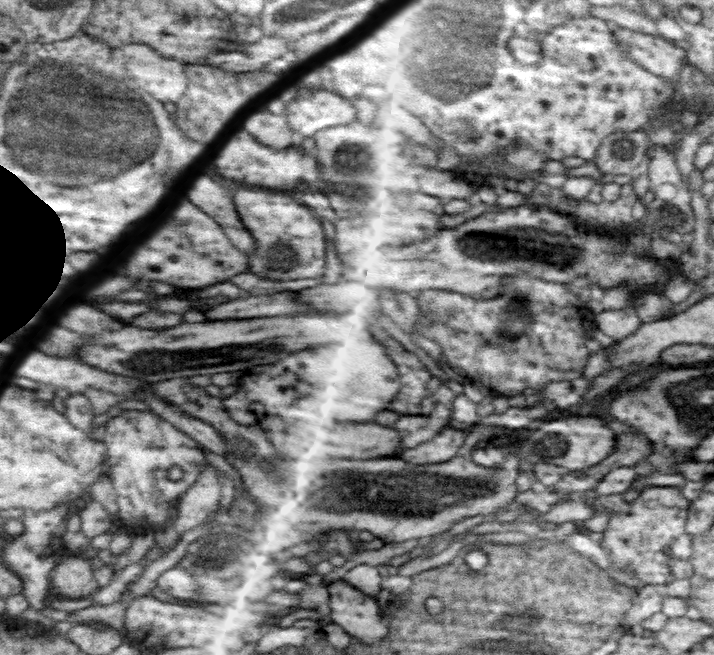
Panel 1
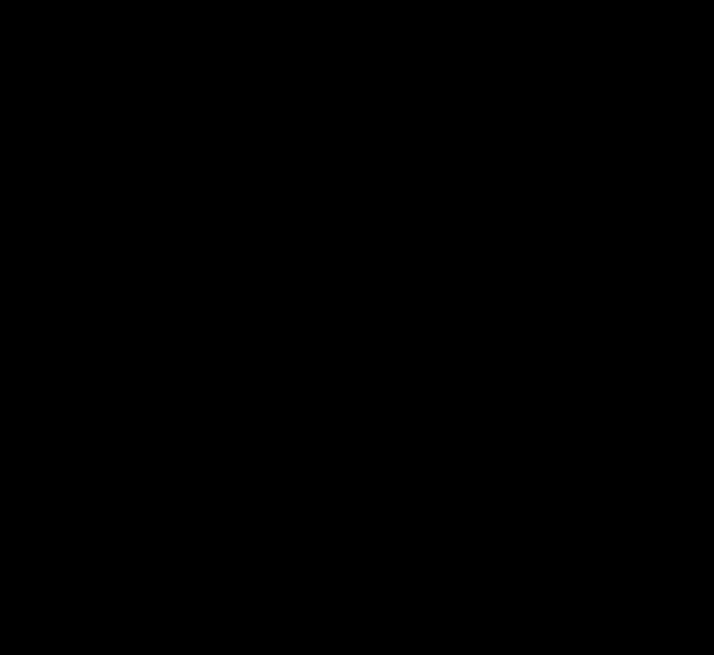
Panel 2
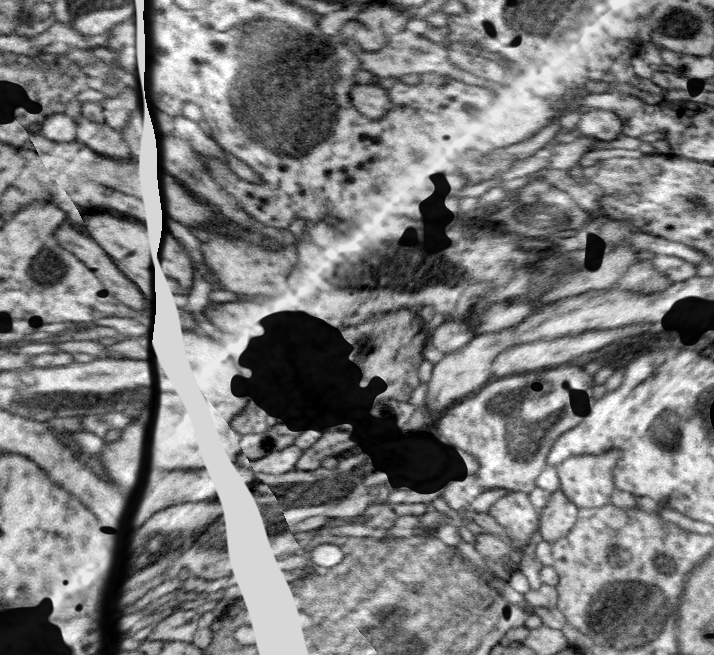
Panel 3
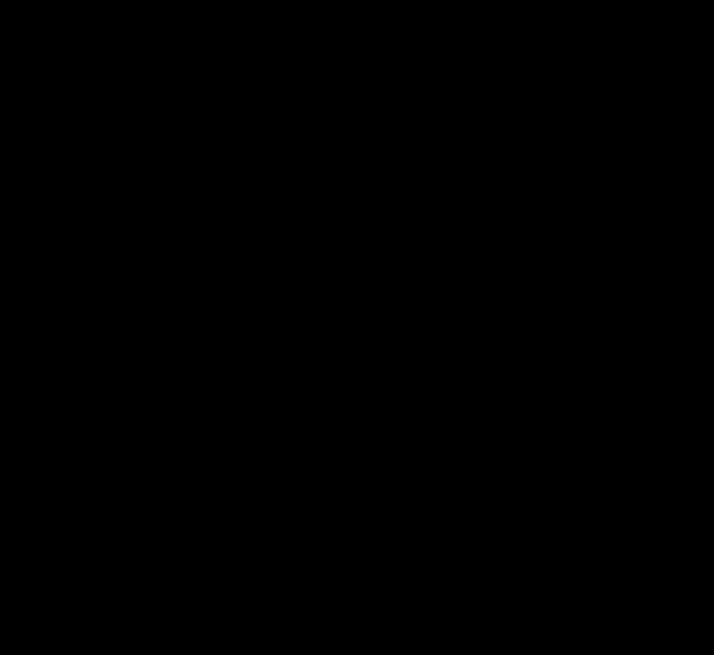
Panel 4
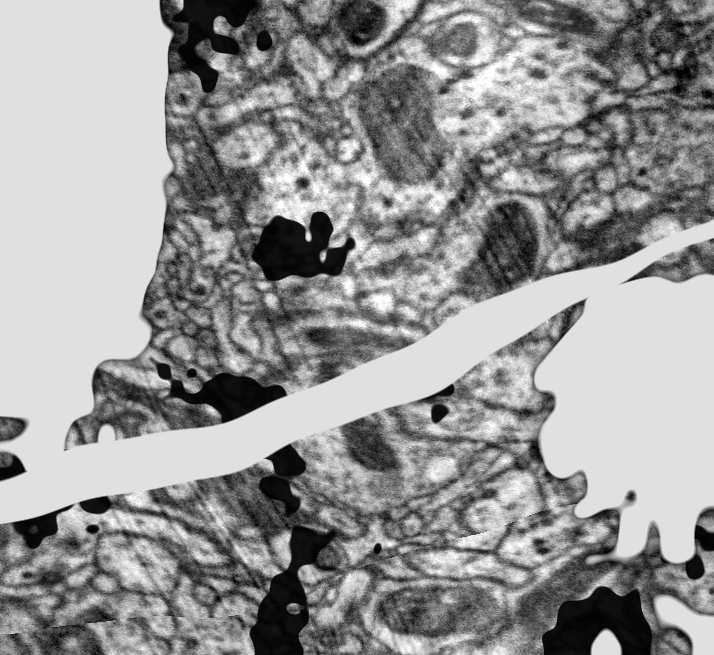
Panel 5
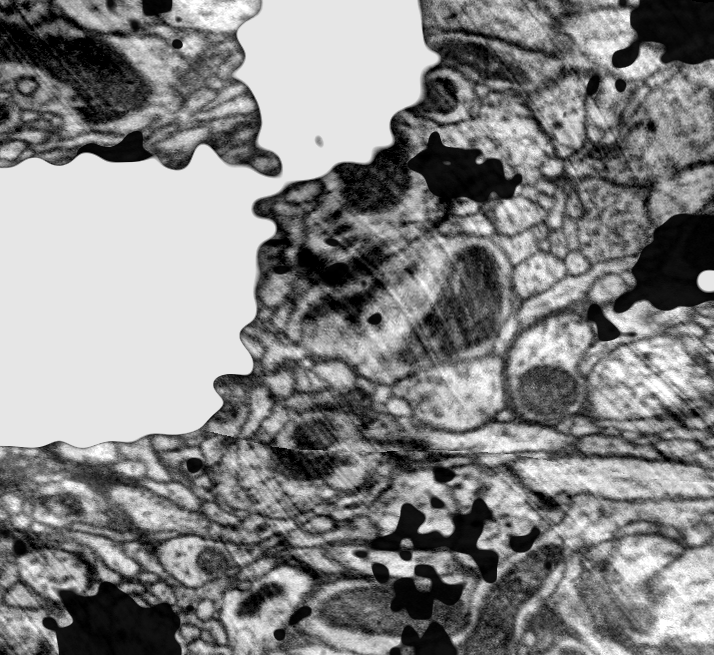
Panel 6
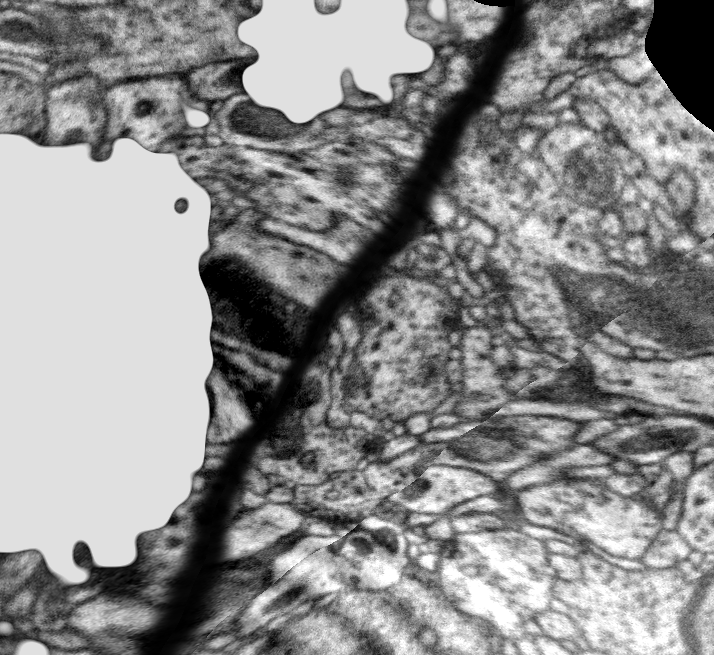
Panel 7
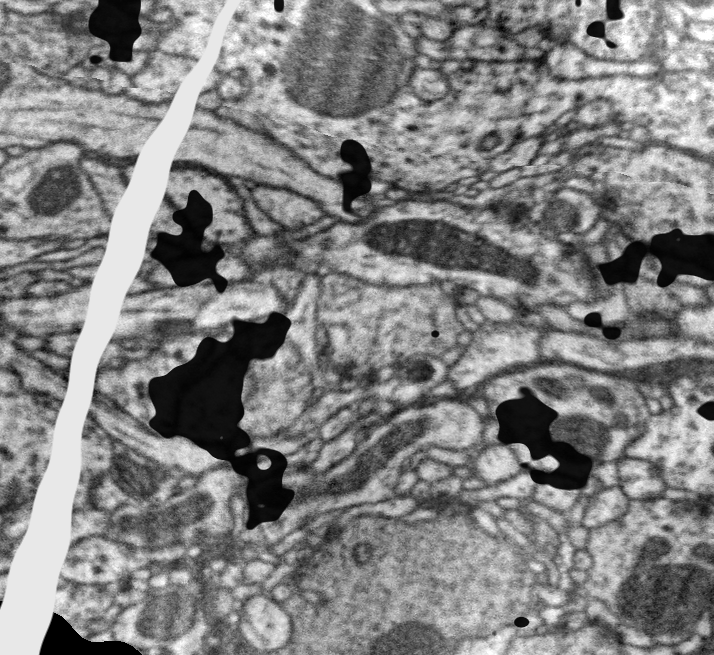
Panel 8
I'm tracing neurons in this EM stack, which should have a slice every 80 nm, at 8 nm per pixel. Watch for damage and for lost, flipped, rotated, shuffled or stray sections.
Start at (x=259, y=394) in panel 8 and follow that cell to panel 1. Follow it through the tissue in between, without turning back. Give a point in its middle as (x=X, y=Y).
(x=414, y=374)

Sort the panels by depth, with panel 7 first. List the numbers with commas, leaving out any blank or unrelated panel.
7, 6, 5, 1, 3, 8

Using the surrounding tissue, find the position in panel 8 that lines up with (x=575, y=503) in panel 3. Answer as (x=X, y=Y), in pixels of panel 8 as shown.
(x=627, y=499)

